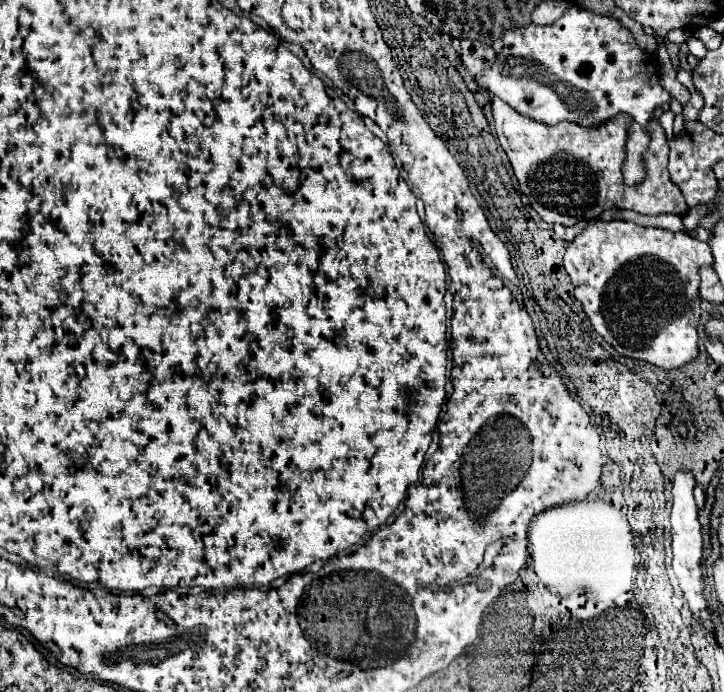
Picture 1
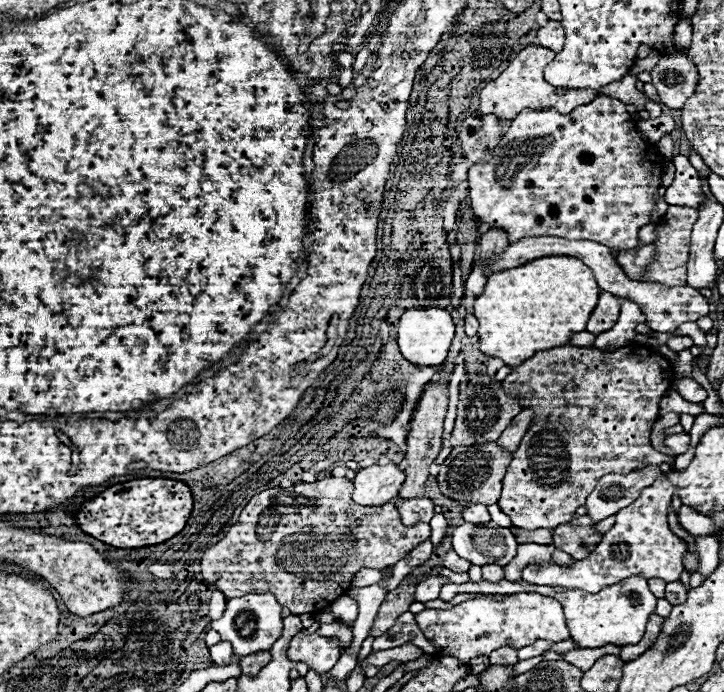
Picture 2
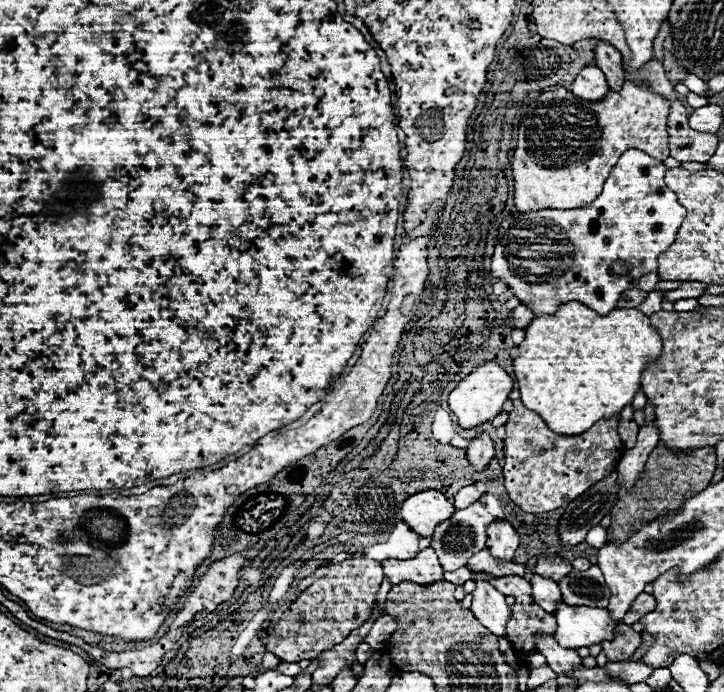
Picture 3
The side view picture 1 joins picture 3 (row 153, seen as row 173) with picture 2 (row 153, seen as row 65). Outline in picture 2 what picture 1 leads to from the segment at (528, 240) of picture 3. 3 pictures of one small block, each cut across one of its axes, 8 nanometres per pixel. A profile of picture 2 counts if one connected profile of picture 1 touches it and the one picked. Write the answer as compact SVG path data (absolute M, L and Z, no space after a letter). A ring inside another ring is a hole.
M598 94L592 104L584 104L580 108L574 108L570 114L560 114L558 110L522 110L516 120L512 120L510 130L504 134L500 144L494 148L494 156L488 162L478 162L468 170L468 198L472 204L472 210L476 216L480 216L480 222L486 222L490 228L504 228L508 232L510 242L520 240L524 236L564 236L566 240L596 240L608 248L618 250L632 250L638 244L638 230L646 224L650 224L650 212L654 208L654 194L660 188L662 178L662 166L658 164L658 154L650 154L654 148L638 134L638 128L630 114L626 112L626 104L608 98L604 94Z

